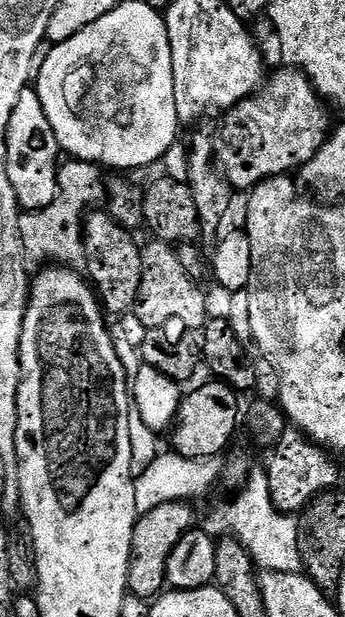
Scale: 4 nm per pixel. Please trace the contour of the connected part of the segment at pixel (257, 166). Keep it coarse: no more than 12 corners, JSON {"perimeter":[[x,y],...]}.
{"perimeter":[[287,65],[223,112],[233,189],[295,172],[329,137],[325,100]]}

